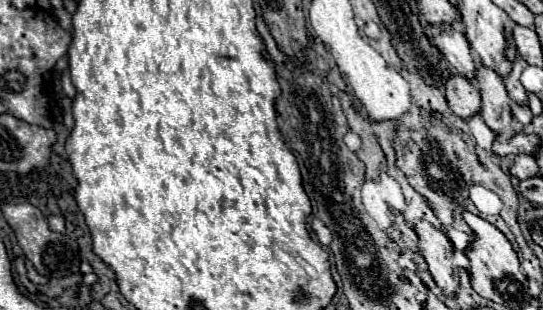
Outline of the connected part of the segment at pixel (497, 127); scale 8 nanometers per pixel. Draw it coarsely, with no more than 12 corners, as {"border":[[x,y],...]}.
{"border":[[480,66],[486,126],[502,140],[514,136],[512,100],[504,82]]}

